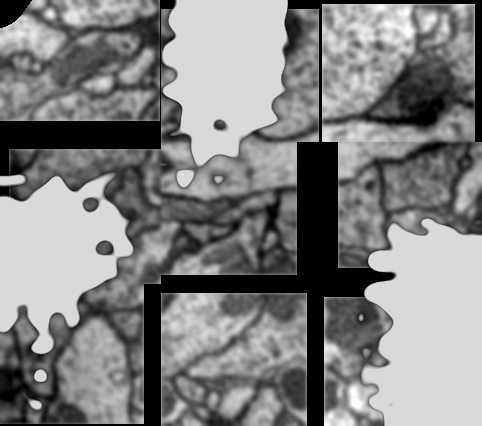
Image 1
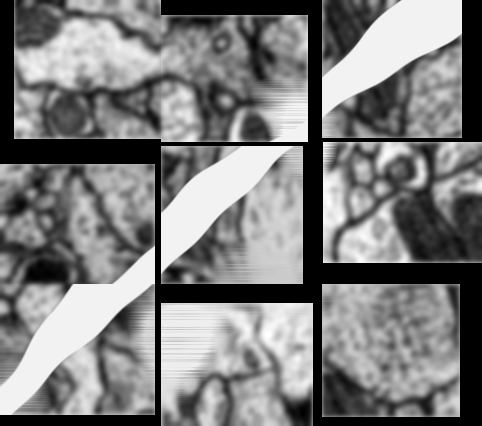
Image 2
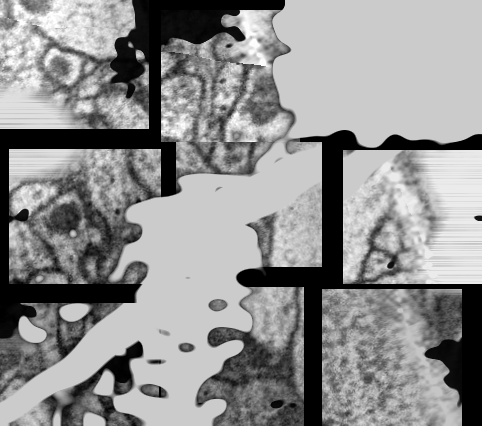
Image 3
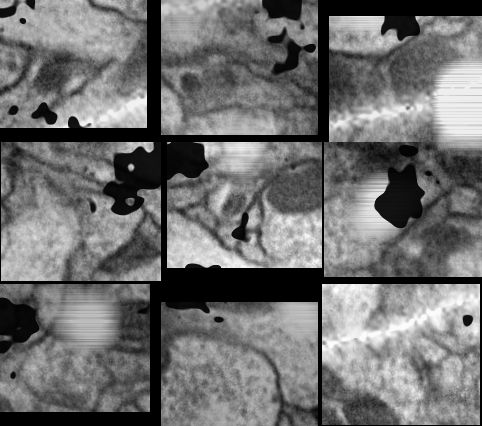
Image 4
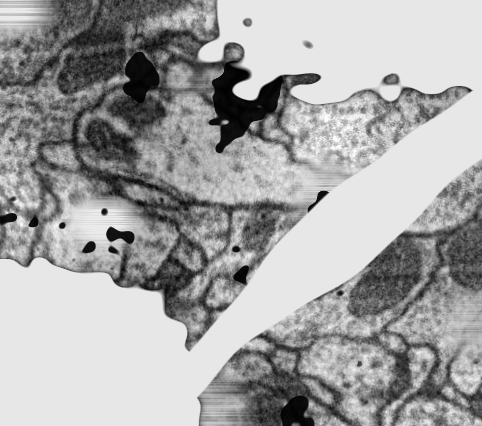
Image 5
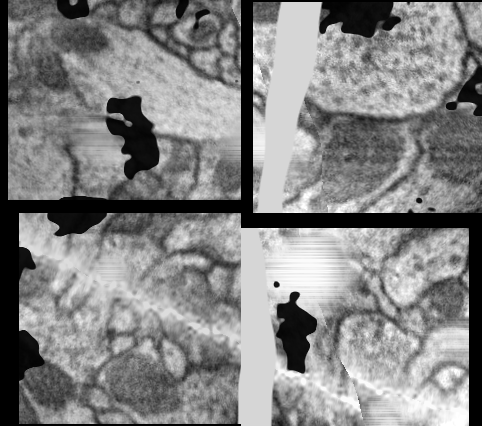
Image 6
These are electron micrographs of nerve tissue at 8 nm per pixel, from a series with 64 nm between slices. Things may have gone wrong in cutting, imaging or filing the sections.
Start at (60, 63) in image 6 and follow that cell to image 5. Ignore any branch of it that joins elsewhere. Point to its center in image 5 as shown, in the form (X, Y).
(180, 142)

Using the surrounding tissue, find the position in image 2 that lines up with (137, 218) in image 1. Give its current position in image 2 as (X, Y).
(226, 105)

